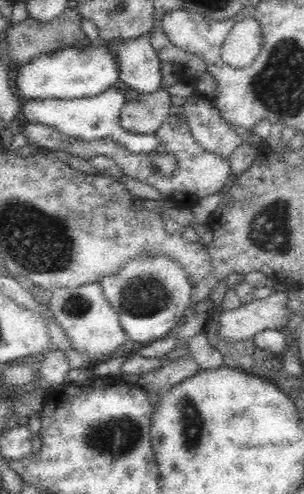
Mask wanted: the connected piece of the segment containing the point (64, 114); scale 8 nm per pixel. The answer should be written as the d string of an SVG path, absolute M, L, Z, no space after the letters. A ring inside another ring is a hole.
M112 86L100 94L88 97L82 96L82 98L21 99L20 115L28 123L50 126L70 137L93 142L103 138L112 139L130 152L152 154L158 146L158 138L155 133L152 135L133 135L121 126L118 118L124 102L126 102L124 91Z

